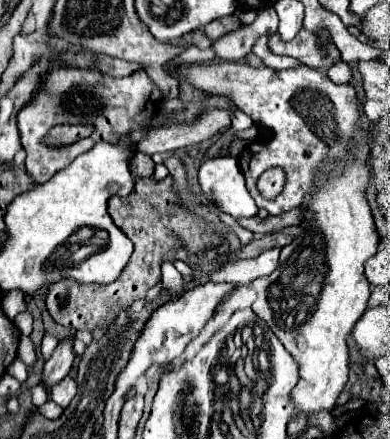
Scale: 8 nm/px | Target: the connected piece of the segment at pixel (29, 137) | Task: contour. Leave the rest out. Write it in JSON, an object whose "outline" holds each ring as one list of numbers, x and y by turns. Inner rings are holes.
{"outline":[[56,67,46,71,46,79,42,79,42,91,34,95,22,111,18,111,18,131,22,139,22,147,26,151,26,173,32,177,36,185,46,183,56,171,68,167,78,155,90,151,94,143,110,139,122,139,122,135,130,135,142,119,146,119,148,111,146,105,152,101,152,113,156,111,158,103,162,101,162,95,156,89,156,83,144,73,136,71,134,75,128,75,124,79,114,79,112,75,106,75,102,71,94,69,78,69,78,67],[82,123,90,125,94,131,90,137,78,139,70,145,48,145,44,141,46,133,56,125,72,125]]}

